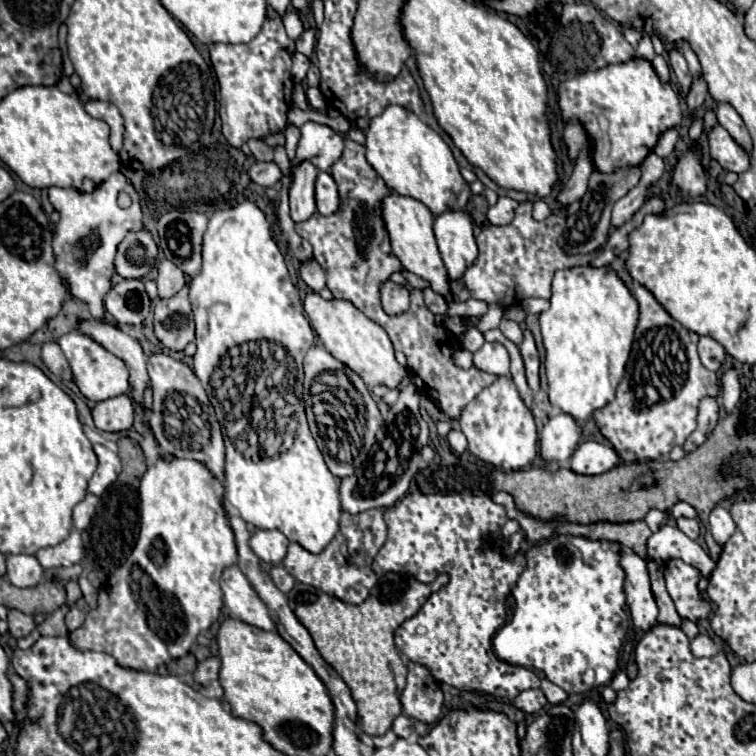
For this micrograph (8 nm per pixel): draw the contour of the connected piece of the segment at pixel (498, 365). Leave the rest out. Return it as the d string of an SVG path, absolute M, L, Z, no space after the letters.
M484 343L478 351L474 351L474 365L492 375L508 375L508 351L502 343Z

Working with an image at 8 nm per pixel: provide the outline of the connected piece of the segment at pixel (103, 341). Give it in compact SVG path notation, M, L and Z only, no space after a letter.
M84 321L80 323L80 331L96 339L102 347L106 347L110 353L126 363L130 371L130 395L144 409L144 389L150 379L146 373L146 355L142 353L140 343L128 333L104 321Z

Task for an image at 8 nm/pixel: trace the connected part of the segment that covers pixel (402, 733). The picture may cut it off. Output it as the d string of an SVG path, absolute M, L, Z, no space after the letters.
M398 715L394 719L394 725L392 725L392 731L398 735L398 737L410 737L414 733L414 723L410 717L406 715Z

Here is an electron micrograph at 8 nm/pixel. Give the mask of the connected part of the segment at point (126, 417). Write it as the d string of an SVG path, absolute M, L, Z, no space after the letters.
M128 395L98 401L92 409L94 425L100 431L126 431L134 421L134 405Z

